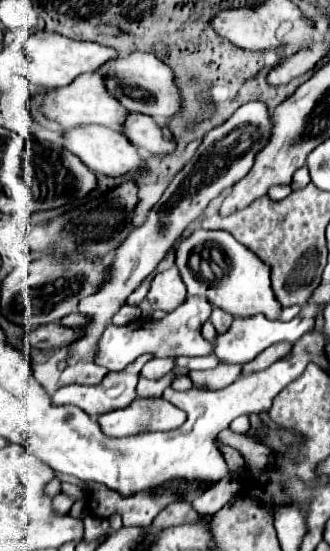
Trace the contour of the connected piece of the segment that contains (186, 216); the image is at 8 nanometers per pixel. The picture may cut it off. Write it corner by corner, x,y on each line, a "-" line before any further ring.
250,101
240,109
236,109
236,113
226,123
214,127
204,137
192,161
172,179
162,199
154,205
154,209
148,215
148,221
118,247
118,255
112,261
108,281
98,289
98,293
80,301
78,311
88,313
94,321
88,327
84,327
84,337
72,343
68,359
76,361
94,359
100,335
104,333
114,313
124,305
126,297
156,269
156,265
166,257
174,241
188,229
188,225
192,225
202,215
206,205
212,199
216,199
224,189
238,183
238,179
242,179
242,175
250,171
250,167
254,165
254,155
258,155
258,151
262,151
262,147
270,141
270,131
272,123
266,103

